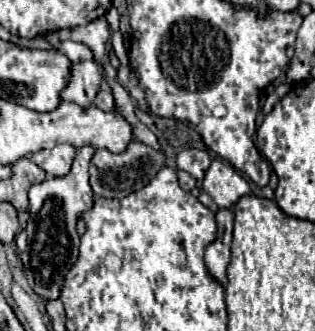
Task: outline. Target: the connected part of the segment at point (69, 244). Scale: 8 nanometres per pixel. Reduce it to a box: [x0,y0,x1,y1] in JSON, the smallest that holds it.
[21,146,93,300]

